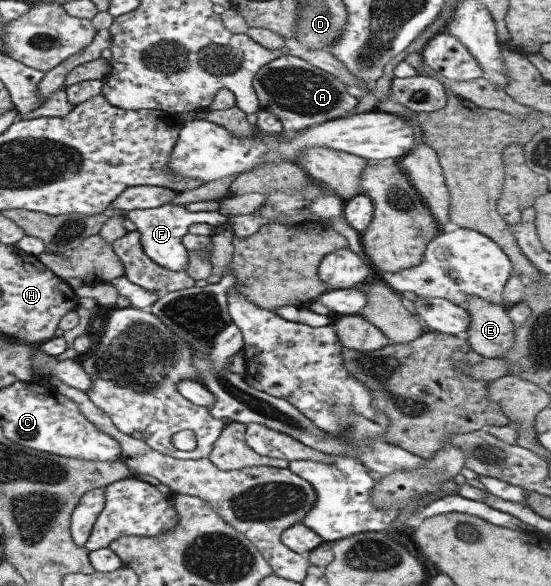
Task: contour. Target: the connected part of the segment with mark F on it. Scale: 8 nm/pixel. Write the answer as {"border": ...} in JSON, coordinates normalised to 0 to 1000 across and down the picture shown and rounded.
{"border":[[[299,348],[274,357],[240,357],[227,363],[230,374],[245,381],[260,430],[285,451],[314,464],[336,464],[339,457],[341,430],[330,410],[343,398],[343,386],[356,379],[377,379],[399,386],[414,375],[396,360],[343,360],[338,350]]]}

